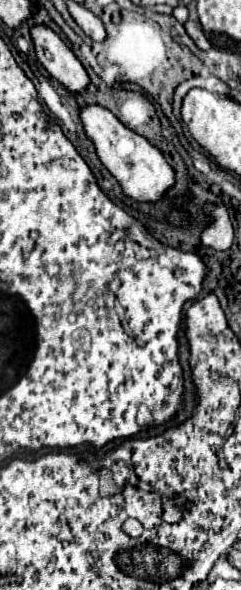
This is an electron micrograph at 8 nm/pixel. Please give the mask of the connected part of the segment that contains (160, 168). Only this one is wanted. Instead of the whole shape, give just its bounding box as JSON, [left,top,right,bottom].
[82,105,176,203]

